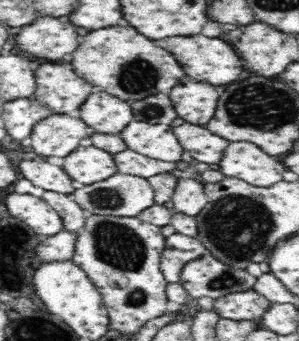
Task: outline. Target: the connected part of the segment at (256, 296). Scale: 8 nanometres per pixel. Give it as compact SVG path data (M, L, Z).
M248 289L217 298L213 307L220 317L229 320L257 320L266 313L271 301L254 289Z

